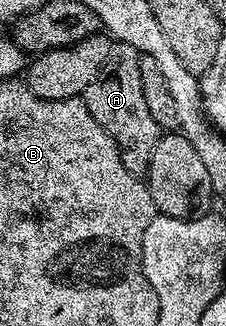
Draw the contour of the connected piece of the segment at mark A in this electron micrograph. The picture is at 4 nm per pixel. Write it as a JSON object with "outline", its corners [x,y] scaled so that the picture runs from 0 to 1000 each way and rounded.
{"outline":[[[531,129],[496,138],[491,169],[473,175],[473,190],[447,209],[447,221],[394,258],[394,270],[372,276],[358,298],[394,331],[394,344],[465,393],[473,408],[500,417],[500,429],[527,445],[527,475],[571,515],[580,534],[619,540],[646,537],[659,515],[659,491],[677,479],[677,454],[695,454],[712,420],[712,402],[695,368],[677,368],[677,353],[659,347],[659,328],[642,319],[642,282],[624,270],[624,209],[615,206],[619,163],[593,153],[571,135]]]}

